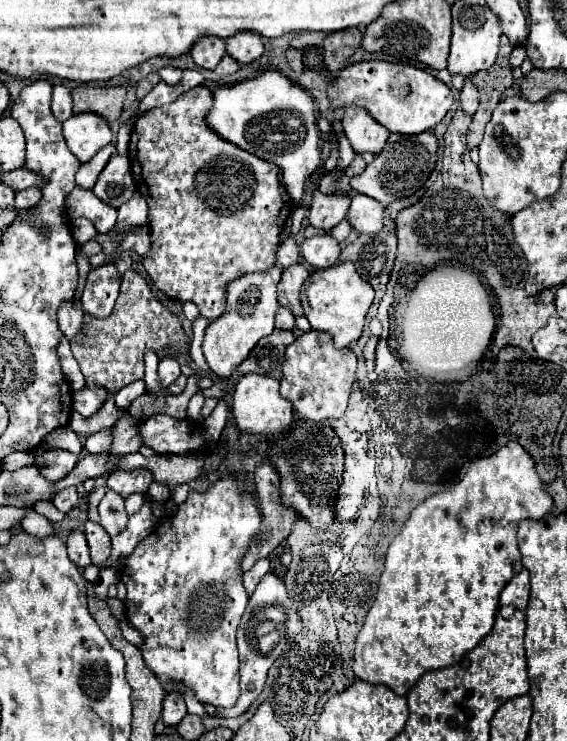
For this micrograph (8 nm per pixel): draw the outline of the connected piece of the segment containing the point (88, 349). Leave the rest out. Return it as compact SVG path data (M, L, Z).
M127 270L121 280L121 292L113 314L105 320L85 316L85 328L81 328L81 336L73 340L71 350L87 386L103 386L115 392L143 378L143 352L147 348L153 348L155 352L185 352L187 336L177 316L159 304L149 284L135 270Z

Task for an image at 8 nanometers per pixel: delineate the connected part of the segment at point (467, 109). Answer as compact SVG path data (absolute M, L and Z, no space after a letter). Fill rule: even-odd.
M469 78L459 90L459 106L467 116L473 116L477 110L477 88L473 88L473 82Z

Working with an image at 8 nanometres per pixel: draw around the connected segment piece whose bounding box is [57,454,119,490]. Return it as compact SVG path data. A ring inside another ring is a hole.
M87 454L85 458L81 458L75 466L75 470L57 482L57 490L63 490L67 486L75 486L77 482L85 480L85 478L99 478L101 474L107 474L115 468L115 464L119 462L117 456L113 456L113 460L109 460L109 456L101 456L101 454Z

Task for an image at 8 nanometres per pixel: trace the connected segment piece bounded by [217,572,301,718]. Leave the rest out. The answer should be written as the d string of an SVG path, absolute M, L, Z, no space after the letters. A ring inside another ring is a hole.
M267 574L259 584L257 590L251 594L247 610L241 618L239 630L237 630L237 648L239 648L239 660L241 660L241 696L235 706L231 708L219 708L217 717L233 718L243 714L251 702L259 696L267 670L277 660L277 656L283 652L285 644L295 638L301 632L301 616L297 610L297 602L289 596L283 580L275 574Z

